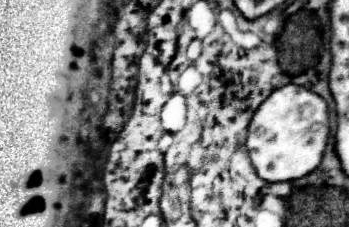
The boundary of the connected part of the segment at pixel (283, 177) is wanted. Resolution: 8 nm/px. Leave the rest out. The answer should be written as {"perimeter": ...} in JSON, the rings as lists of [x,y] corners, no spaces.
{"perimeter":[[[288,84],[274,90],[254,112],[248,126],[246,150],[250,154],[252,166],[256,168],[256,174],[262,180],[270,184],[290,182],[306,176],[320,164],[328,132],[326,102],[302,86]]]}

